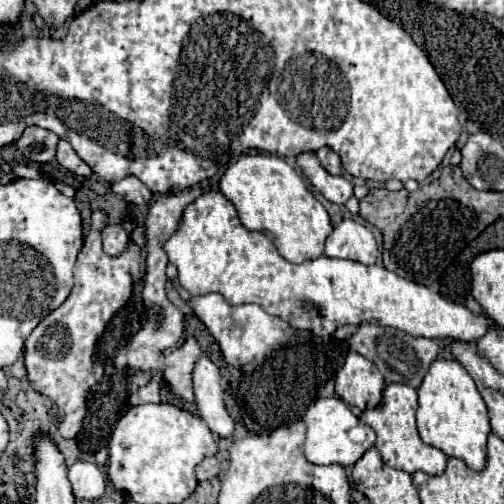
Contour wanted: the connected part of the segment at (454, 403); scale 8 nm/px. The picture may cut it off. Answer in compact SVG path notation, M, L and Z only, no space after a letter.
M435 360L429 366L419 386L417 428L425 444L439 448L447 456L461 458L471 470L483 470L487 436L491 432L487 406L479 396L473 378L457 360Z

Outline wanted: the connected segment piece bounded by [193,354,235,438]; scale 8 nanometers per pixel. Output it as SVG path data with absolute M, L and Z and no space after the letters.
M205 354L197 360L197 366L193 368L193 392L197 400L197 410L211 432L221 438L229 438L235 422L227 414L223 404L219 368Z

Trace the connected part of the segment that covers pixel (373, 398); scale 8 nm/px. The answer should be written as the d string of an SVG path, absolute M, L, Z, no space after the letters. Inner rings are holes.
M349 352L343 368L335 376L337 396L361 410L375 408L381 402L385 380L377 366L357 352Z

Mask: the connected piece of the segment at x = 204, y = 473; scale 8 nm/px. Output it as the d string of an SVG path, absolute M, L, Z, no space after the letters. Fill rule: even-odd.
M209 456L209 458L203 458L203 462L197 464L197 470L195 470L195 478L197 482L205 482L205 480L211 480L213 476L217 476L221 472L221 464L215 456Z

